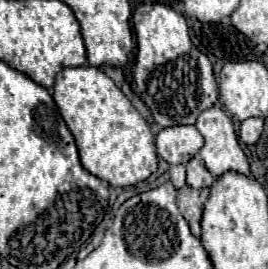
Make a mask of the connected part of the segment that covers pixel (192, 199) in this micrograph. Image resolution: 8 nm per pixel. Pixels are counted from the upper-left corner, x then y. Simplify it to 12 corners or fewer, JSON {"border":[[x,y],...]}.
{"border":[[183,187],[177,207],[189,221],[191,233],[201,237],[203,205],[209,189]]}

